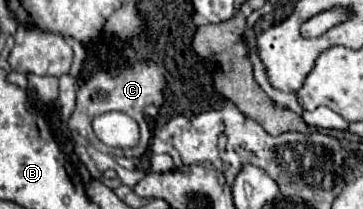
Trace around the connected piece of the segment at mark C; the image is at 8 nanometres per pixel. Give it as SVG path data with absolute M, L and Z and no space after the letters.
M137 62L125 70L121 70L117 76L111 76L109 72L105 70L97 70L79 90L77 90L77 106L75 106L75 112L71 114L69 118L69 128L77 134L81 134L83 138L87 138L97 150L101 152L107 152L107 154L113 154L113 156L127 156L129 152L125 152L123 148L109 148L105 146L103 142L99 142L99 138L93 134L93 128L91 128L91 118L103 114L103 112L125 112L129 116L133 116L137 122L139 122L139 128L141 128L141 140L139 140L139 146L135 146L135 150L131 150L131 156L135 158L141 158L147 150L149 150L149 144L151 144L151 128L145 120L145 108L149 104L153 106L161 106L165 100L165 68L155 64L155 62Z

